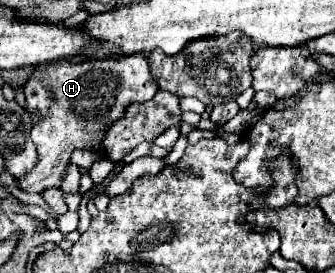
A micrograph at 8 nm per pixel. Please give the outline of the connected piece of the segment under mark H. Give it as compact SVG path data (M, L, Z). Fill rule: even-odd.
M139 54L127 58L87 58L81 62L59 60L55 66L37 66L23 88L27 112L39 116L39 122L31 129L38 162L27 178L19 180L25 192L43 192L49 186L59 186L71 164L73 150L97 148L103 142L103 134L123 116L129 104L147 102L157 92L155 82L151 82L149 64Z

